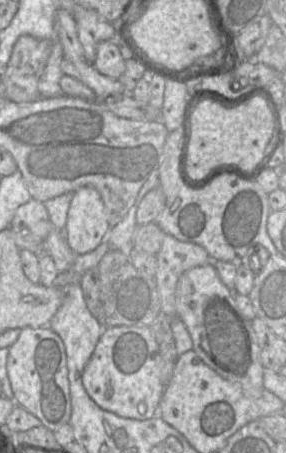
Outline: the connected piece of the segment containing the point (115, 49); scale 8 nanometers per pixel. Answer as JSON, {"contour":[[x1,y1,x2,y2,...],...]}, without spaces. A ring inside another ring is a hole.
{"contour":[[115,33,114,40,107,40,99,45,93,65,102,75,118,79,124,73,126,60,129,59,127,48]]}

